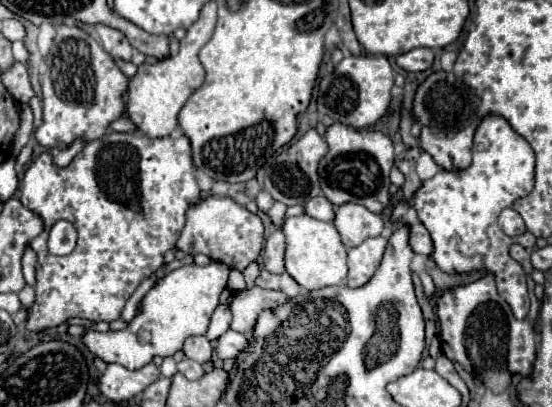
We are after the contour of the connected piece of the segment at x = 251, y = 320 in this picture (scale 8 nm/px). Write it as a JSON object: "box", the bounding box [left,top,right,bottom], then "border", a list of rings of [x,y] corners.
{"box":[231,286,287,332],"border":[[[259,286],[245,288],[233,296],[231,302],[231,328],[237,332],[251,332],[255,326],[255,320],[263,308],[275,308],[277,304],[283,304],[287,296],[279,290],[265,290]]]}

